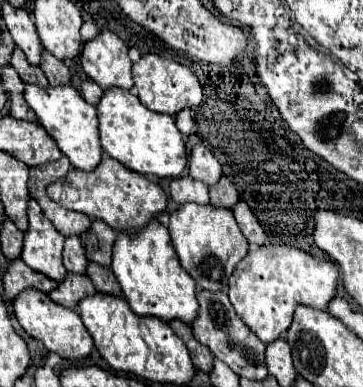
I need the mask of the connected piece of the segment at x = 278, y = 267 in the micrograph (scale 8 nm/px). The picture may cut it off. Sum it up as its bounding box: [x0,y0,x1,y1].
[229,245,339,343]

